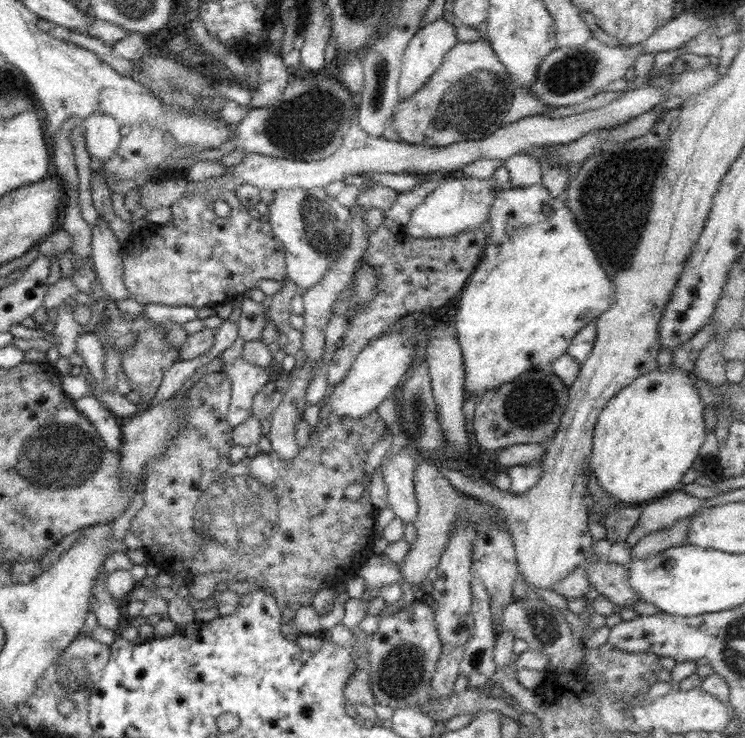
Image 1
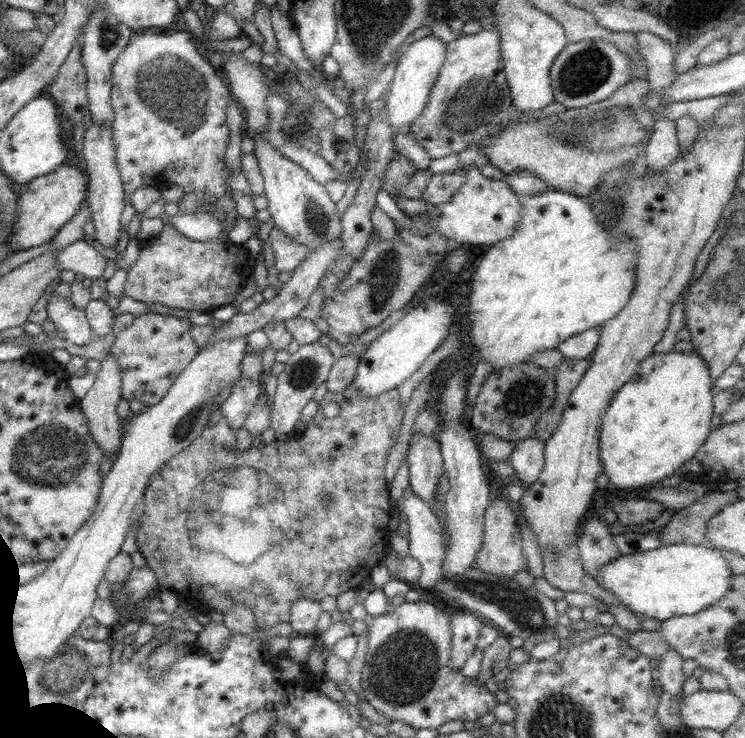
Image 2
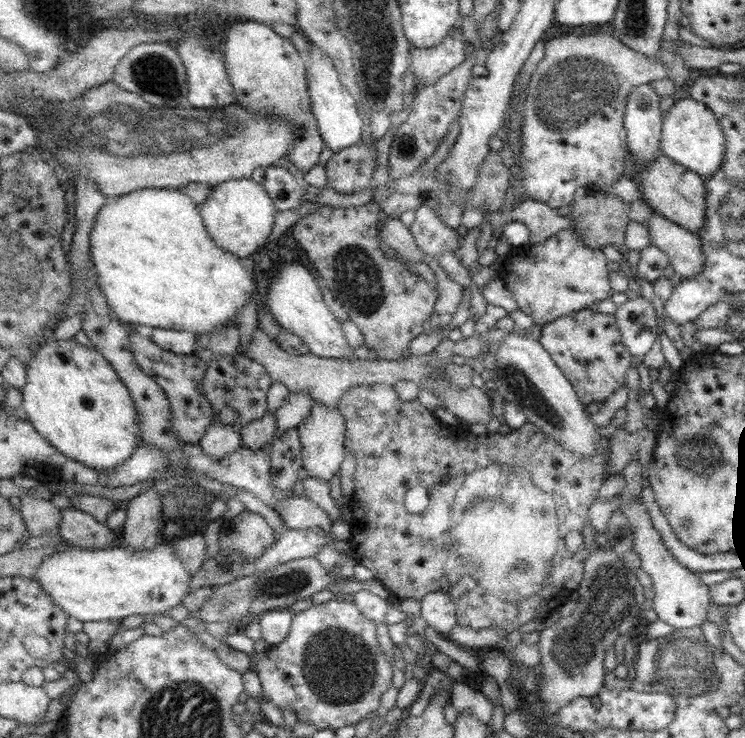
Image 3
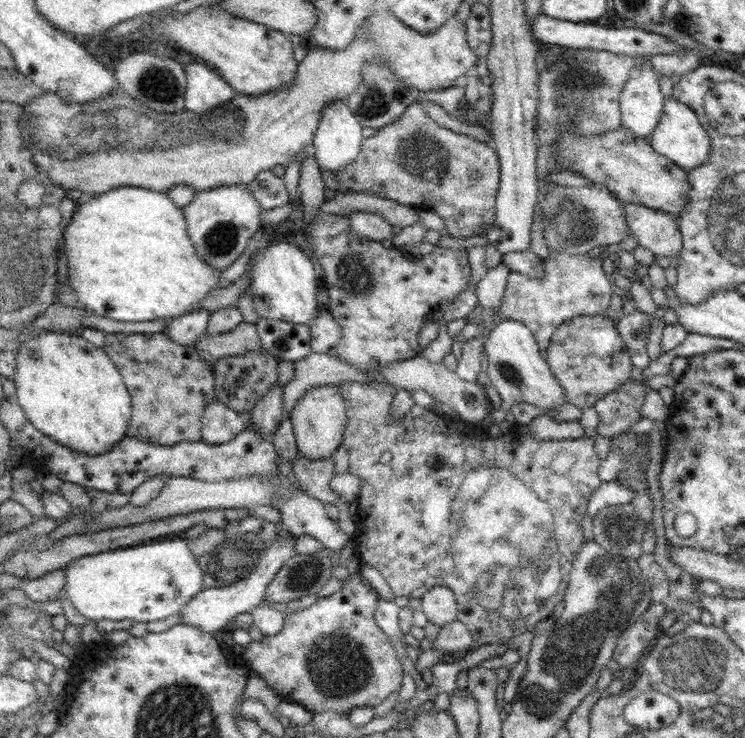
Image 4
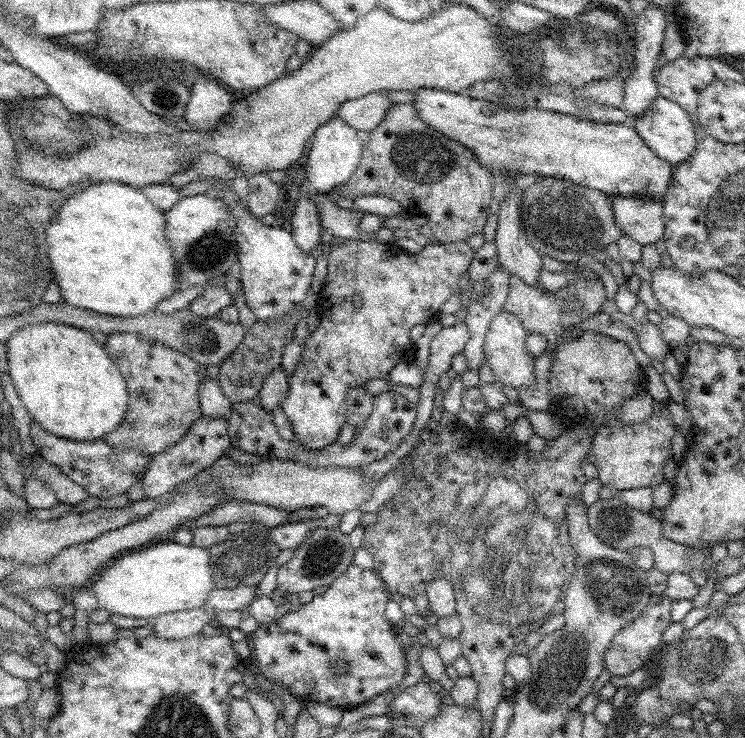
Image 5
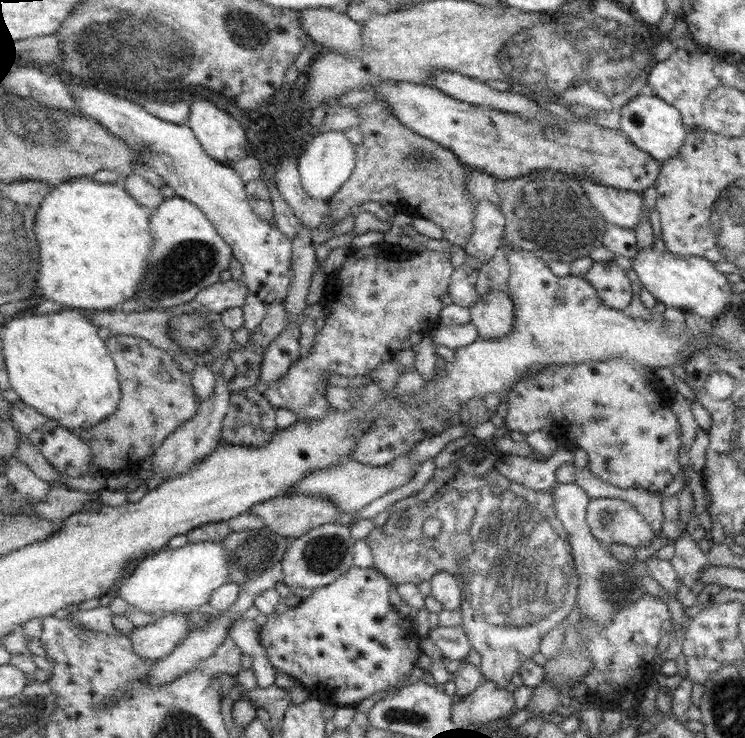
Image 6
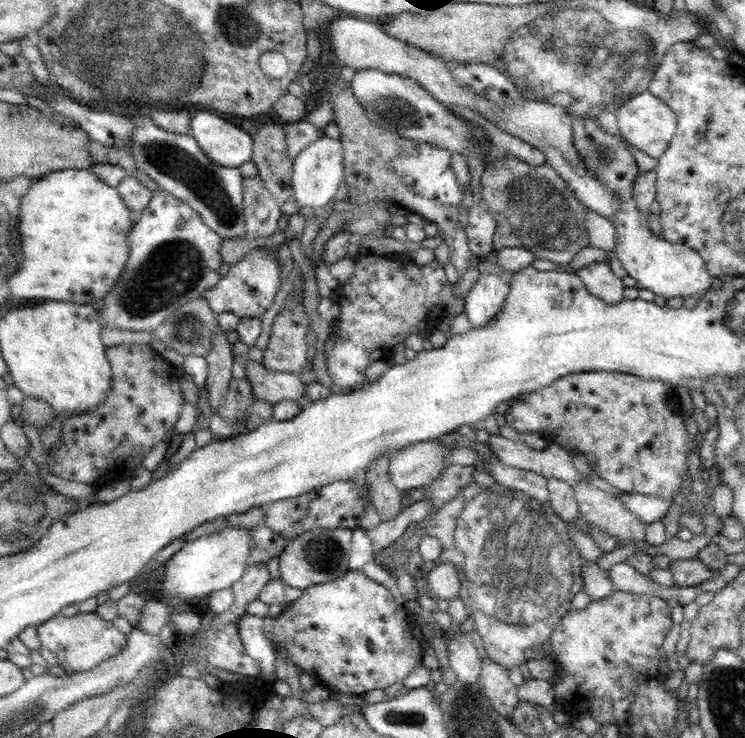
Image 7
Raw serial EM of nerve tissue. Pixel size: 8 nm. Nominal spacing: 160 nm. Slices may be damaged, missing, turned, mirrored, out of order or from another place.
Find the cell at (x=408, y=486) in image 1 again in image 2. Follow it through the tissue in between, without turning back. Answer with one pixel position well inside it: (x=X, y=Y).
(x=427, y=543)

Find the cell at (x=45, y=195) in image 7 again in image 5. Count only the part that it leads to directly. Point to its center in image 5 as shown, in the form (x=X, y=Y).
(x=109, y=247)

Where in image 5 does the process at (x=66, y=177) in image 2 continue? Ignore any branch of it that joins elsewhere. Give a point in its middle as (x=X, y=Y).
(x=611, y=158)

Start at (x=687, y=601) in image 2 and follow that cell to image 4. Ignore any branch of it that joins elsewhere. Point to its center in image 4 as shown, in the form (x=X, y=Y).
(x=151, y=583)

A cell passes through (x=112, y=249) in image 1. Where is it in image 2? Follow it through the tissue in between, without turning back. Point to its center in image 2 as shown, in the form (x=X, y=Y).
(x=105, y=194)

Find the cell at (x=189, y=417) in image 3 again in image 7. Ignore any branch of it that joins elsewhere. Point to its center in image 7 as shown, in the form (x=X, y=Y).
(x=109, y=445)

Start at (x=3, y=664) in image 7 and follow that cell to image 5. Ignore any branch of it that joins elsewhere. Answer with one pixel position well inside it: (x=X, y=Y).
(x=5, y=691)

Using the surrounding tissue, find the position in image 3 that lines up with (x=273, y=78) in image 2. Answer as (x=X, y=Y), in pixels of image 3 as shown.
(x=471, y=78)

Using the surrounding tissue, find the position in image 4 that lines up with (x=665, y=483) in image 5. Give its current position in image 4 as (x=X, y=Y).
(x=665, y=483)

